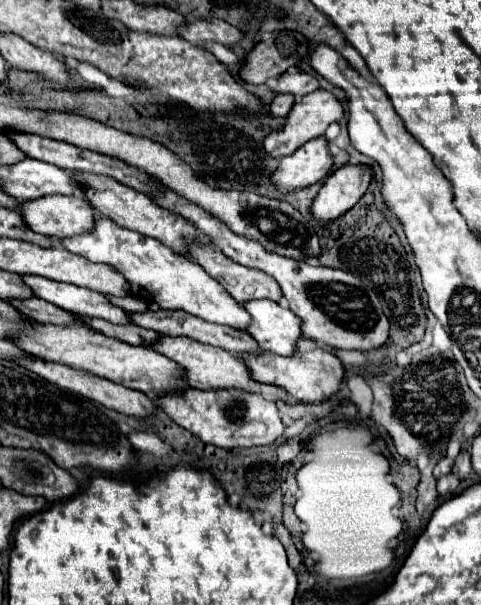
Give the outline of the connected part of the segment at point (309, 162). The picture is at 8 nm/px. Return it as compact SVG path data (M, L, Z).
M324 137L304 143L298 151L282 157L278 169L272 173L272 185L282 195L306 189L330 173L332 155L328 153L328 143Z

